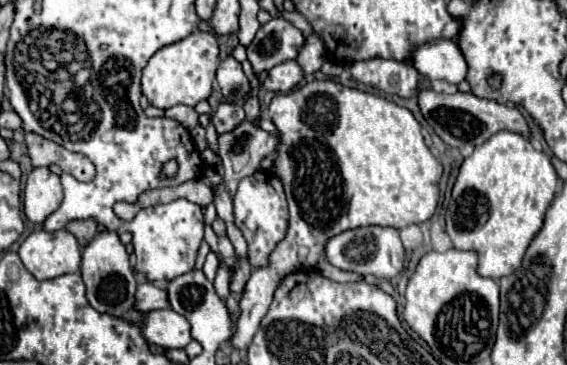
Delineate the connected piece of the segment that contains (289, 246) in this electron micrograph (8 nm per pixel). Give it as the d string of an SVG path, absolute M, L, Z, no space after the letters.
M312 81L290 93L278 93L270 103L270 117L280 133L280 145L270 171L282 181L290 207L290 227L284 241L278 243L270 255L270 265L252 271L240 295L240 317L230 337L236 349L248 349L254 333L266 315L278 281L298 269L314 269L324 255L328 239L364 225L386 225L402 229L412 223L428 221L438 205L438 183L442 177L442 163L430 153L424 143L422 127L406 109L358 89L344 87L336 81Z

